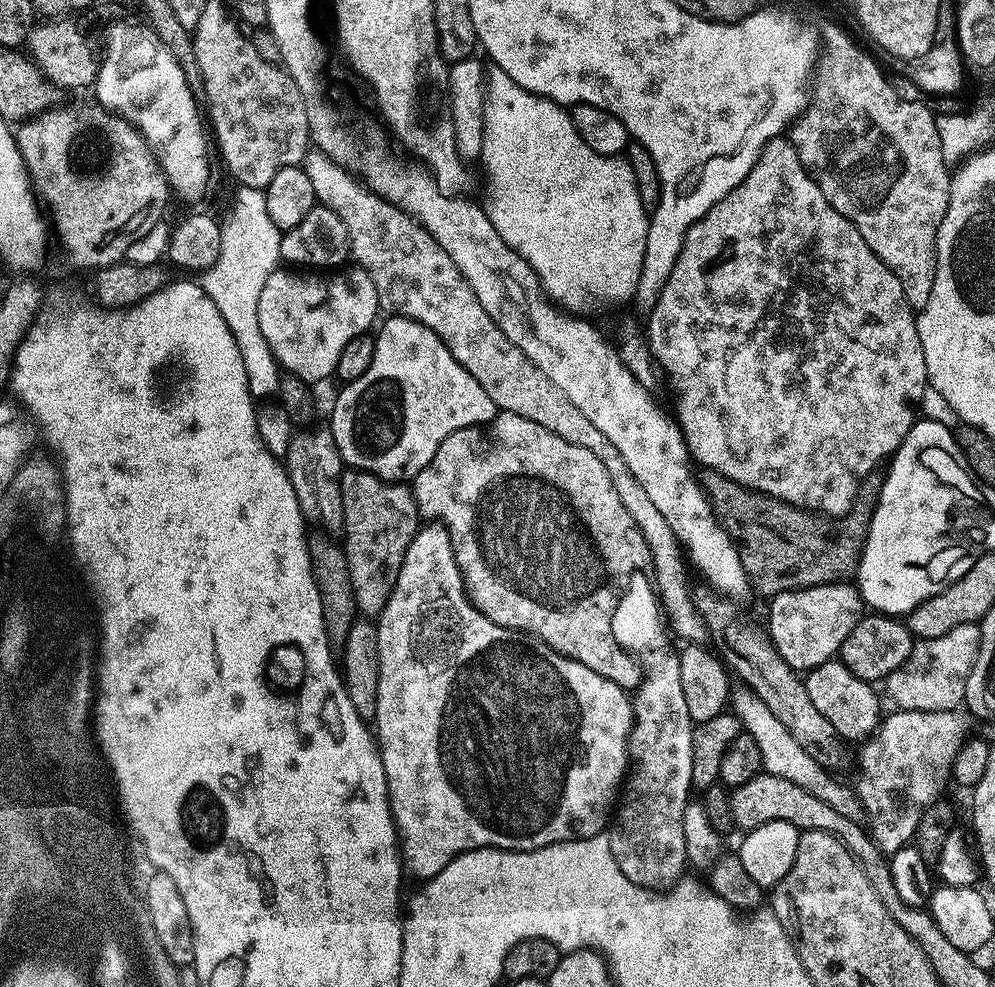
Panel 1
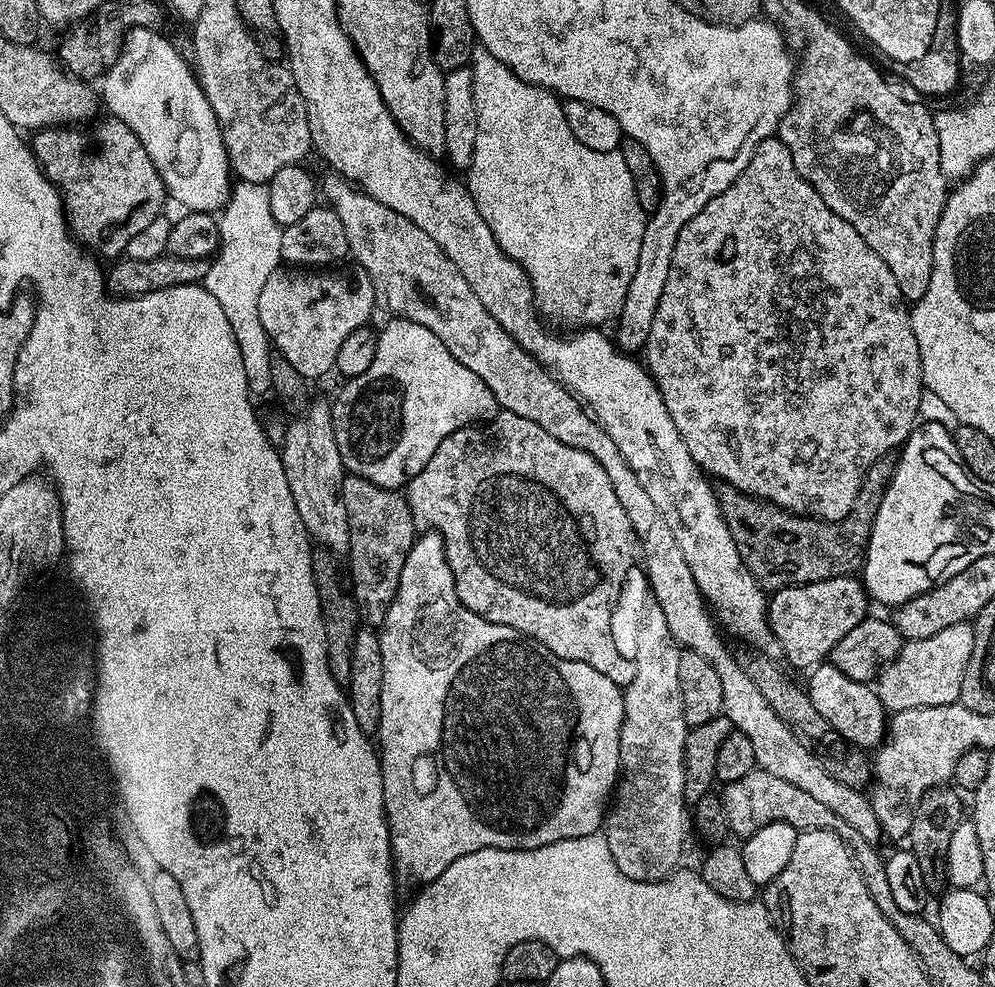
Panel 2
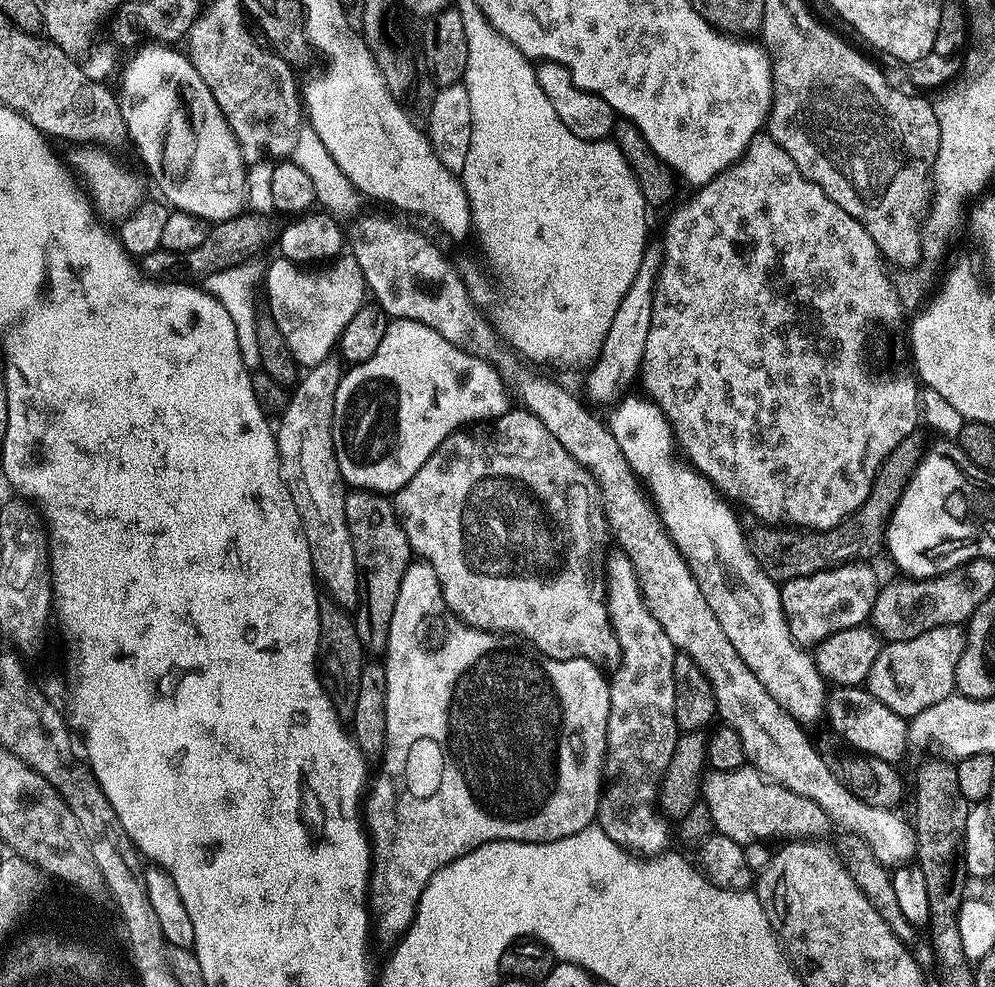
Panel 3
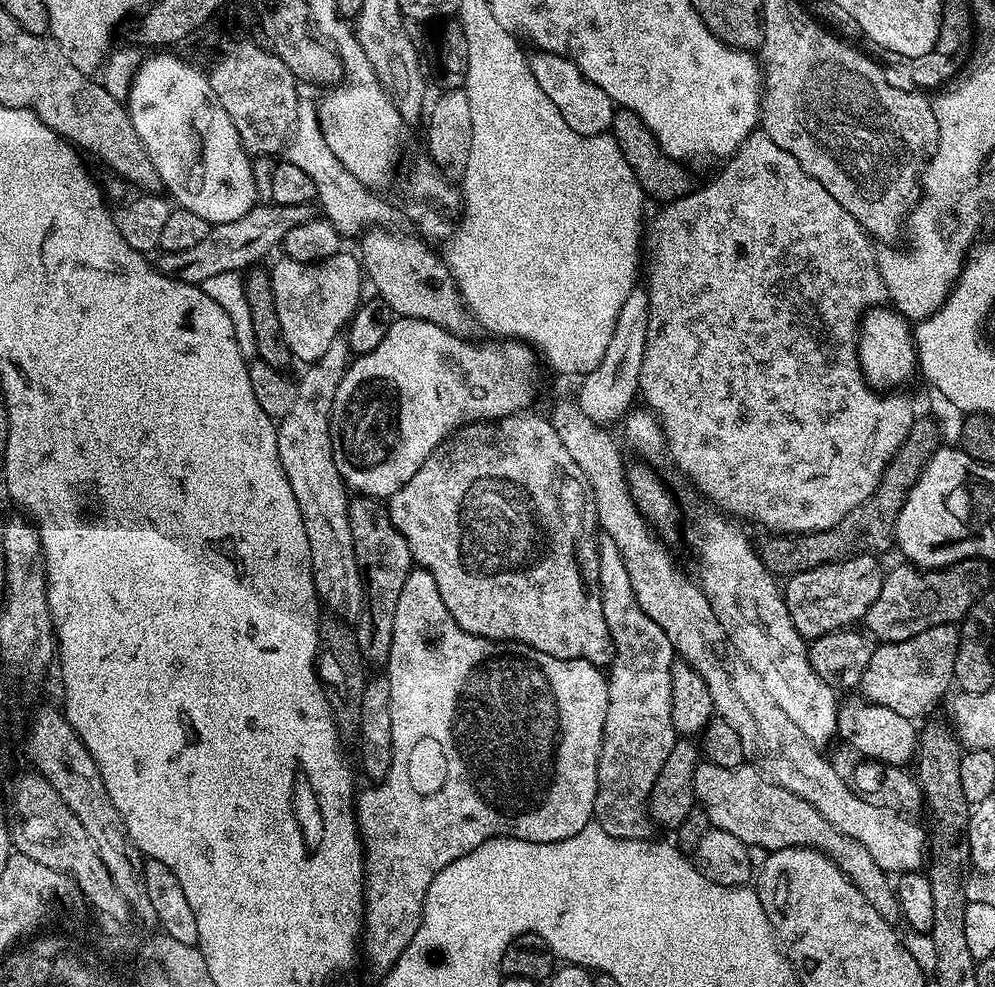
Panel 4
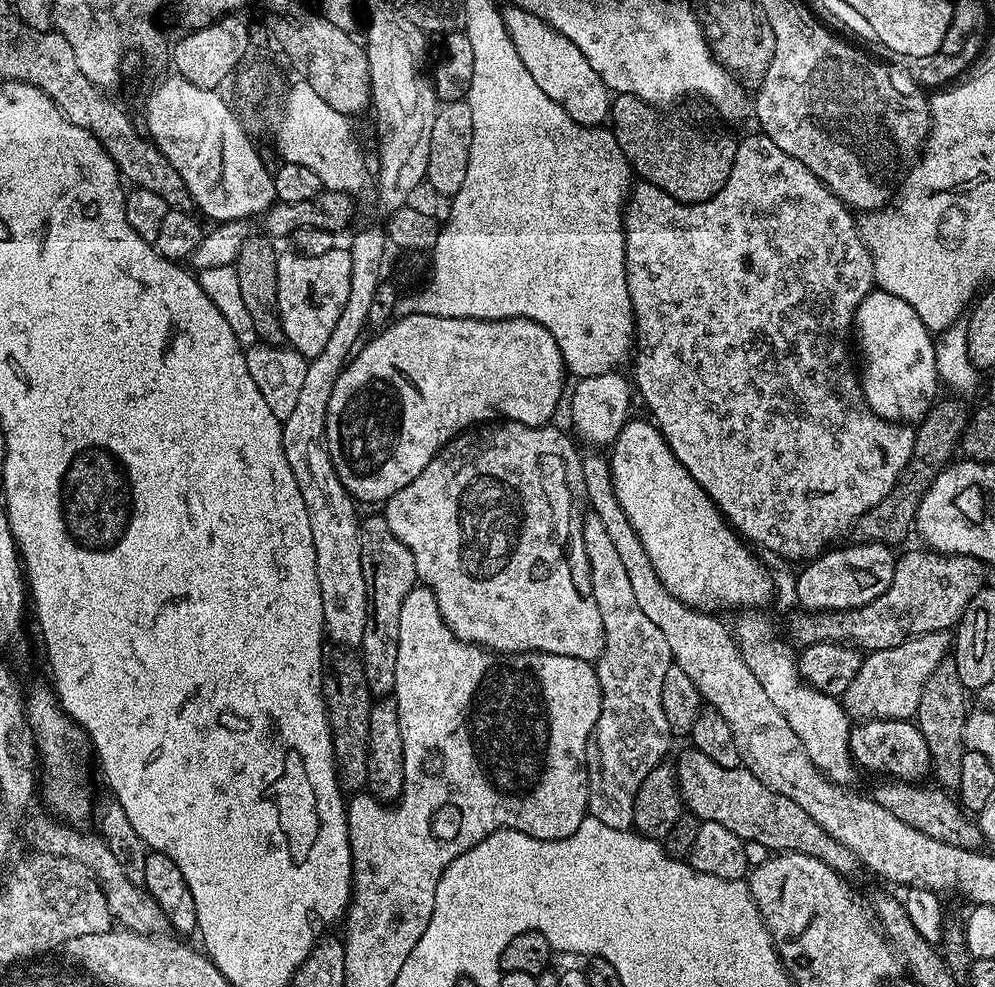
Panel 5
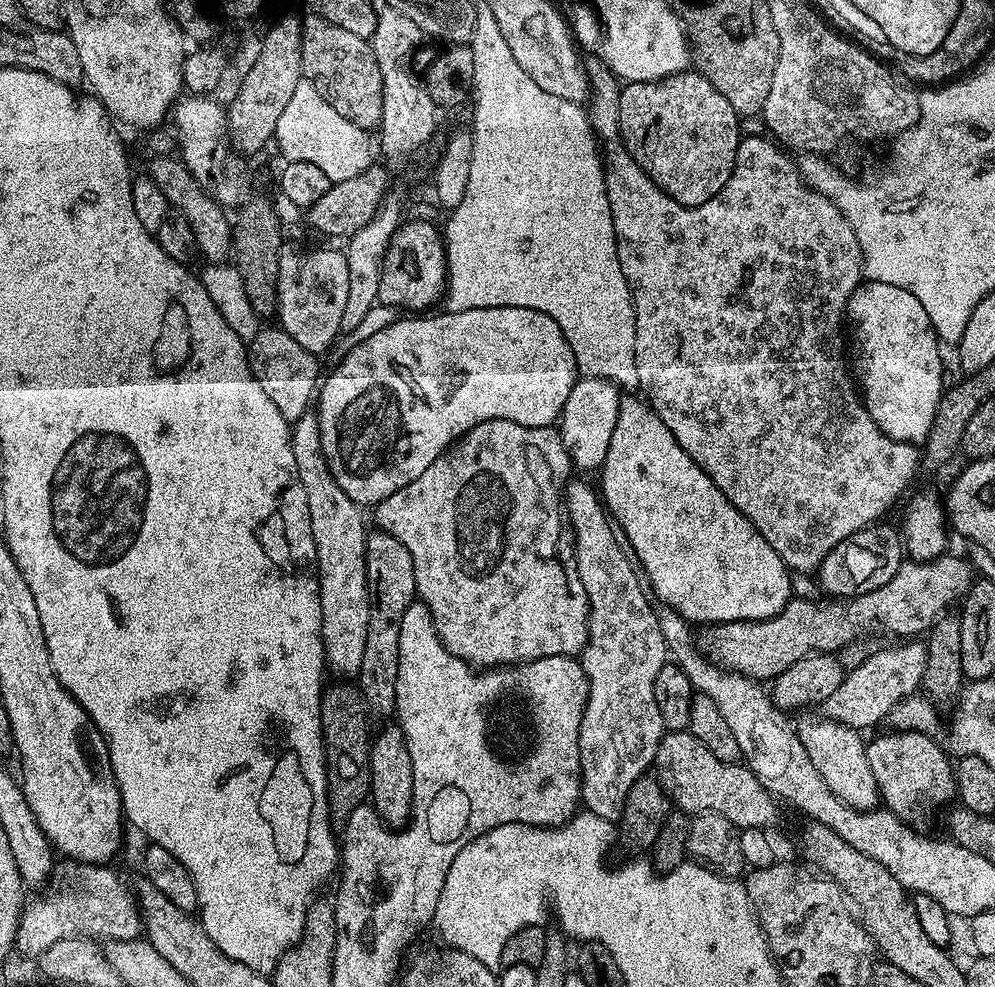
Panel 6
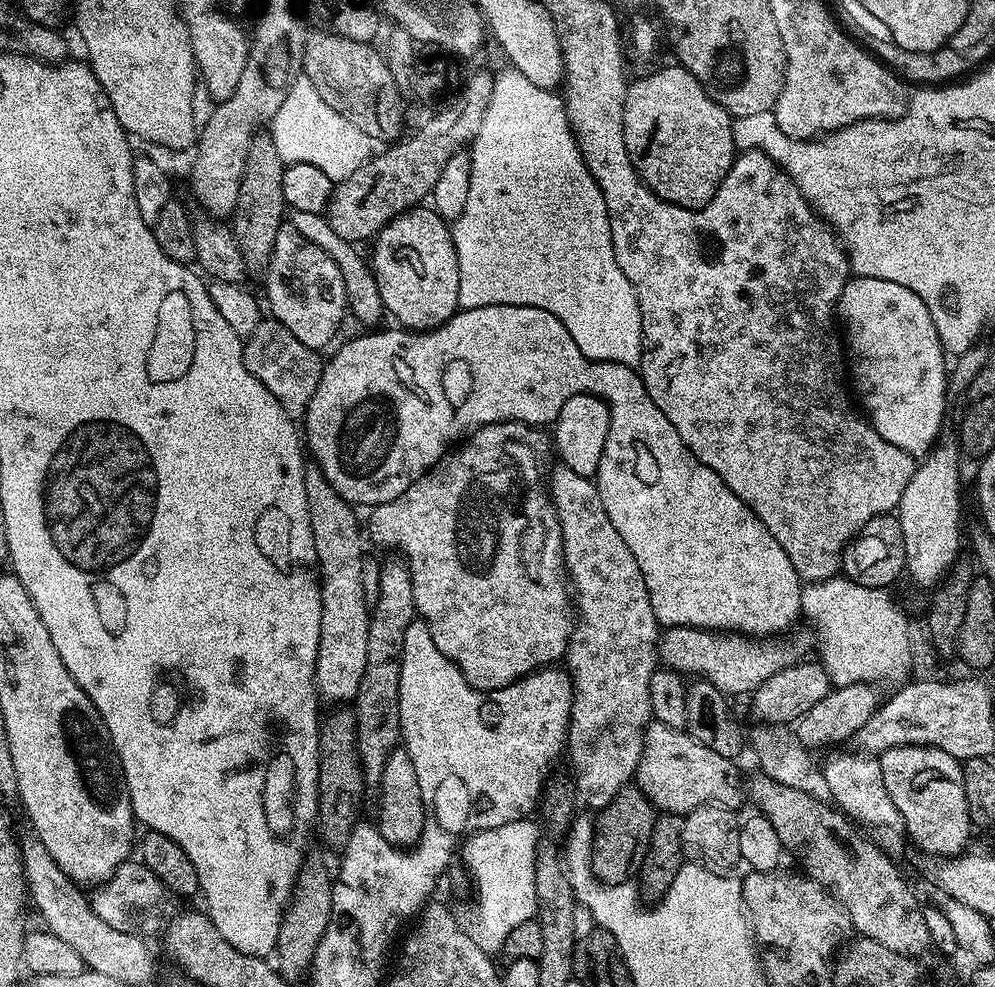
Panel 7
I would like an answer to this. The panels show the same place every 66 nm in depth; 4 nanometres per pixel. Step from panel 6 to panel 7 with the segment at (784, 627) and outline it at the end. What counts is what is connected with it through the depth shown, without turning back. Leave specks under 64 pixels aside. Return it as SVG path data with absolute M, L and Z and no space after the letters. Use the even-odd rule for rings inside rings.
M668 626L658 636L658 660L663 667L670 668L688 678L705 680L722 690L725 696L735 698L745 692L755 692L766 678L801 663L808 651L814 648L814 632L811 627L797 627L787 634L767 638L753 638L734 632L690 626Z

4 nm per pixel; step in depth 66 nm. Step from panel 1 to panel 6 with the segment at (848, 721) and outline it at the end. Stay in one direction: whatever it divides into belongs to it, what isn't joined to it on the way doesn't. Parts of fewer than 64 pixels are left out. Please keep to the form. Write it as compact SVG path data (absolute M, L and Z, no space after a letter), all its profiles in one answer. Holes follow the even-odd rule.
M888 730L885 733L869 739L866 744L870 770L874 770L874 782L878 782L883 807L905 824L920 826L932 808L956 796L953 761L948 761L949 753L943 747L940 749L927 732Z

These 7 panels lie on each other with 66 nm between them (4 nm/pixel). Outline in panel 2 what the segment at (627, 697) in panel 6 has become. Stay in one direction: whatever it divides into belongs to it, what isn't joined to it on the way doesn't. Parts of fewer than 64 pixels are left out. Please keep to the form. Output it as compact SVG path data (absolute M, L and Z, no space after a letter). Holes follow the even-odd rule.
M637 566L626 574L626 582L616 599L612 611L614 646L634 662L634 682L623 689L624 721L620 731L620 775L614 789L614 803L607 809L602 834L608 839L610 854L626 874L628 880L666 880L677 871L680 855L684 852L684 839L690 832L690 812L684 799L684 755L688 723L682 714L682 690L678 690L678 658L681 649L666 626L666 614L654 598L648 576Z

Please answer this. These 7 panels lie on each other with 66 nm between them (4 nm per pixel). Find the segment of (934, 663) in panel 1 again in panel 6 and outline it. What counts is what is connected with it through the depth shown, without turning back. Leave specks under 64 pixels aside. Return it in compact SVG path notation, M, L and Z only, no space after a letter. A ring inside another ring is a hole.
M900 642L897 648L884 648L862 661L856 669L845 675L842 686L826 698L822 706L825 717L847 728L865 730L876 723L887 721L888 715L905 696L917 695L927 666L927 650L920 642Z

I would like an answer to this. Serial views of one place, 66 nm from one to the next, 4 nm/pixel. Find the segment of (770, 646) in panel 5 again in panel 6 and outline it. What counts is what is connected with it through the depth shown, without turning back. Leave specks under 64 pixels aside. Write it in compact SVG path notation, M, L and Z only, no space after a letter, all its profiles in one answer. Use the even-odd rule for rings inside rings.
M827 718L820 720L799 721L800 740L806 746L806 754L810 754L810 762L814 762L814 770L826 782L826 786L842 802L852 808L872 810L881 803L878 782L874 782L874 770L870 770L866 740L857 729L847 728Z

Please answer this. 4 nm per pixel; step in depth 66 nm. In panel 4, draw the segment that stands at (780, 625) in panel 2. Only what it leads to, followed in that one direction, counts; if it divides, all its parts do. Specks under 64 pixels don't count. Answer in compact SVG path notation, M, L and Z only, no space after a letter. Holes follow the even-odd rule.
M857 554L787 577L782 588L784 601L798 634L805 641L811 642L827 632L847 629L855 625L852 624L855 620L856 623L863 621L884 585L885 573L880 572L876 560L879 559L872 554Z

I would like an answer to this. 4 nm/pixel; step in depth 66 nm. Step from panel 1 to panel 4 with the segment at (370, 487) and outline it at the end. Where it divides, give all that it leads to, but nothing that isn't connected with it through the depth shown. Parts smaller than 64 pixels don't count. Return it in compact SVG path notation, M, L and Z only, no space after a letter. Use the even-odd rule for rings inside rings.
M353 495L348 501L350 534L354 538L354 558L360 567L364 587L364 601L360 616L354 622L356 641L369 665L387 665L390 646L394 642L394 614L398 610L398 597L402 586L414 570L412 551L402 534L390 522L387 503L375 496Z

